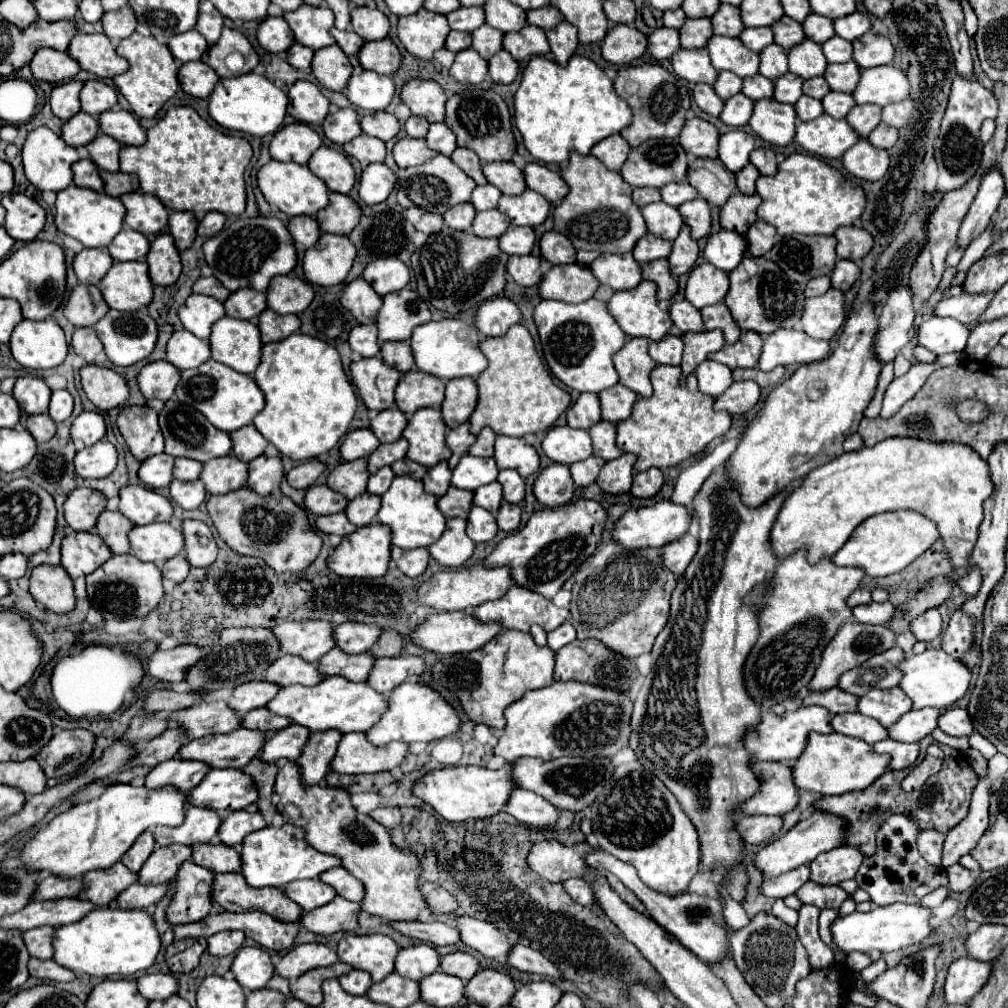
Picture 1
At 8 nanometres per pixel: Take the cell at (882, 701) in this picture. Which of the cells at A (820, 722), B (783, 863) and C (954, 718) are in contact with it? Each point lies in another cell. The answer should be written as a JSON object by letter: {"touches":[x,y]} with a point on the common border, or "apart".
{"A":"apart","B":"apart","C":"apart"}

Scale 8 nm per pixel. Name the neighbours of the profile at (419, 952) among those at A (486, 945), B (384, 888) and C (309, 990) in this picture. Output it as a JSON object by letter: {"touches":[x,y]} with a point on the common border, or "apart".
{"A":"apart","B":"apart","C":"apart"}

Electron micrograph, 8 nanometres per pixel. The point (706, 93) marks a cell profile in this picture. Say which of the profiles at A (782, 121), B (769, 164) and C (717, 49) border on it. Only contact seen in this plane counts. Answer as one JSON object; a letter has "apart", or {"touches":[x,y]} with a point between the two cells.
{"A":"apart","B":"apart","C":"apart"}

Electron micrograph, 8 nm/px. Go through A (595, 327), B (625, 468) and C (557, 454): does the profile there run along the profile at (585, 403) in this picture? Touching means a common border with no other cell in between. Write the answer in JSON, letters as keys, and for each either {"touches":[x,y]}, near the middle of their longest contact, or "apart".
{"A":{"touches":[589,392]},"B":"apart","C":{"touches":[577,428]}}

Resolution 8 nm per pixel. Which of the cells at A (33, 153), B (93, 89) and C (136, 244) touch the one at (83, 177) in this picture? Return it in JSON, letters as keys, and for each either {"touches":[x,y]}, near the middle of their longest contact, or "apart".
{"A":{"touches":[72,171]},"B":"apart","C":"apart"}

